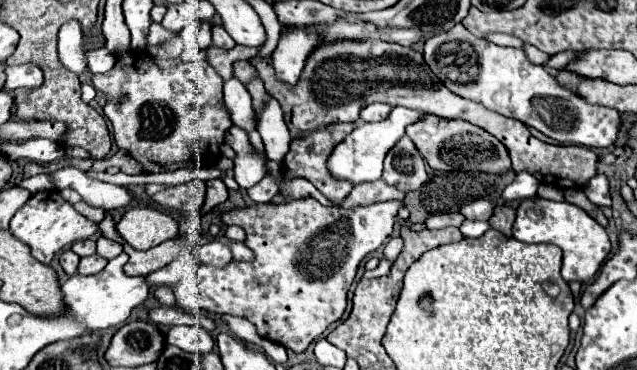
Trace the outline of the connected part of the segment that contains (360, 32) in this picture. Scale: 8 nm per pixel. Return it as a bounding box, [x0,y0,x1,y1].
[272,20,376,86]

